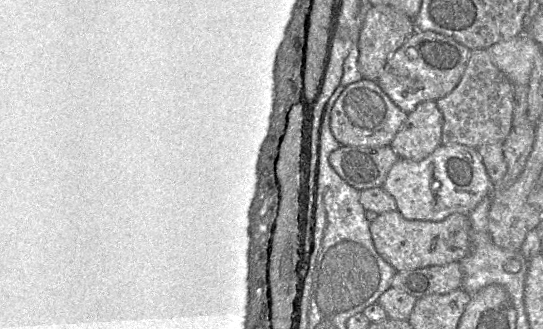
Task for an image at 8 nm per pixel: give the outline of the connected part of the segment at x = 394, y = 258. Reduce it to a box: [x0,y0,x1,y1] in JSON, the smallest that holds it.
[370,211,472,271]

